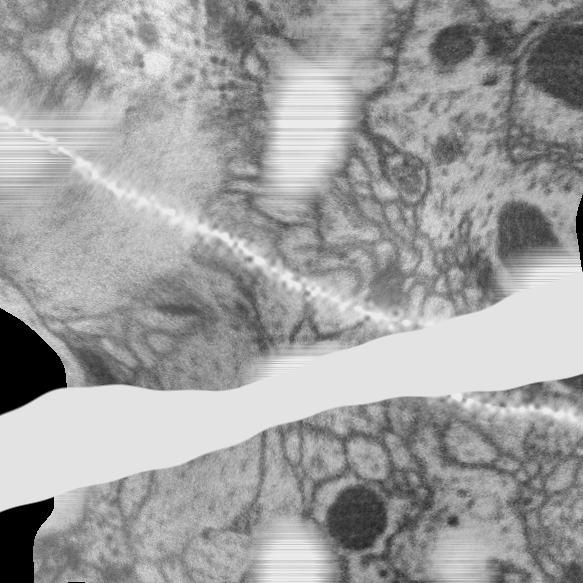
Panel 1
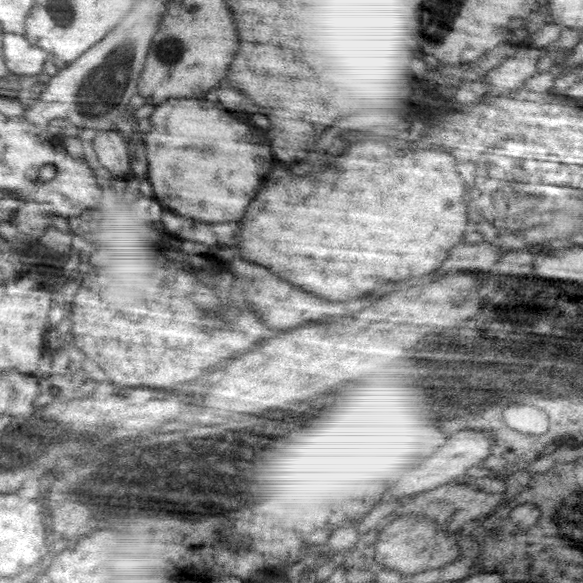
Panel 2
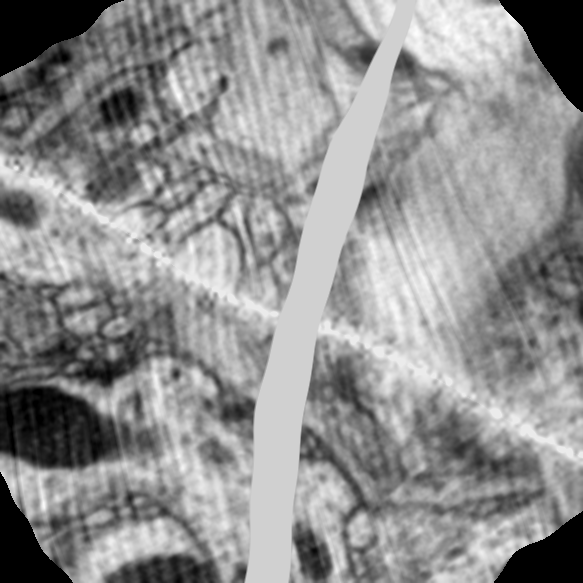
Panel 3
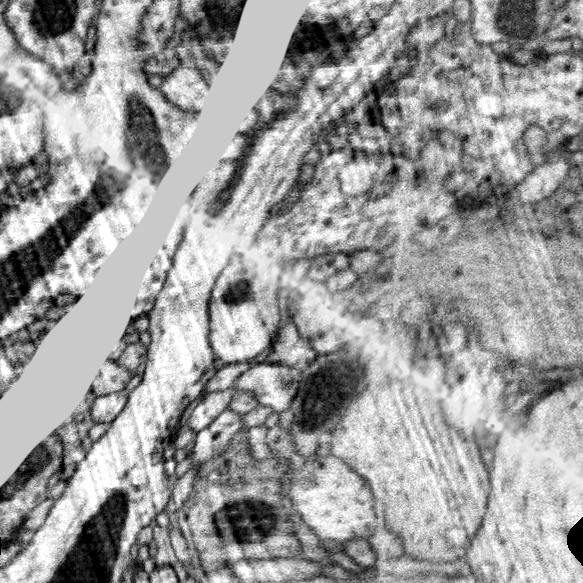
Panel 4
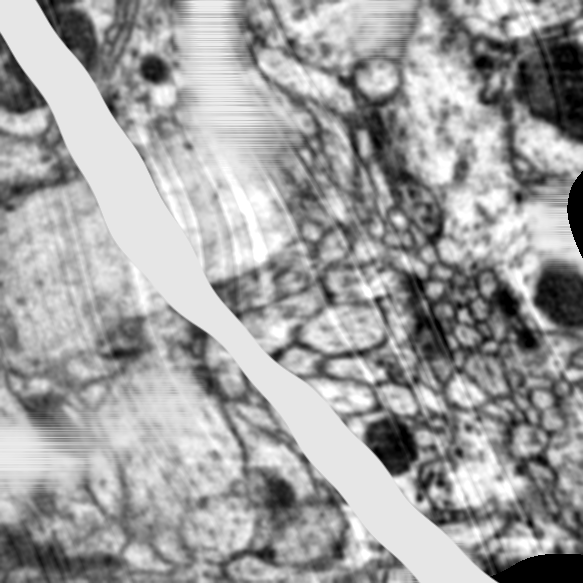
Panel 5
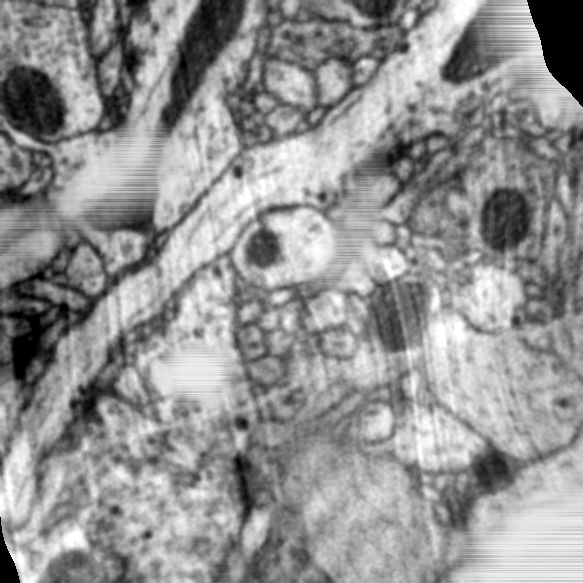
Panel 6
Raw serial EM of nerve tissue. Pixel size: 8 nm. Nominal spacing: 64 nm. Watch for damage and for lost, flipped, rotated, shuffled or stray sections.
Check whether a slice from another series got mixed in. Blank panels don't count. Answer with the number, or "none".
2

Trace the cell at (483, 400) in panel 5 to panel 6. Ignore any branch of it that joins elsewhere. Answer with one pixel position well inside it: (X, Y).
(333, 73)

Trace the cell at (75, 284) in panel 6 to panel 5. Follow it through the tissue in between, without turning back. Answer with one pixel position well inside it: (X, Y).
(379, 77)

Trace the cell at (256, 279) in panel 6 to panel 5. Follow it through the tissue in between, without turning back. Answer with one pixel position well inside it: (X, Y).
(350, 328)

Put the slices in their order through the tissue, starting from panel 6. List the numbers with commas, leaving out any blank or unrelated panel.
6, 4, 3, 1, 5

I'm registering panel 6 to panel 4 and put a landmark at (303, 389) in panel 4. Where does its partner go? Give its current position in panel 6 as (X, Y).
(394, 286)

